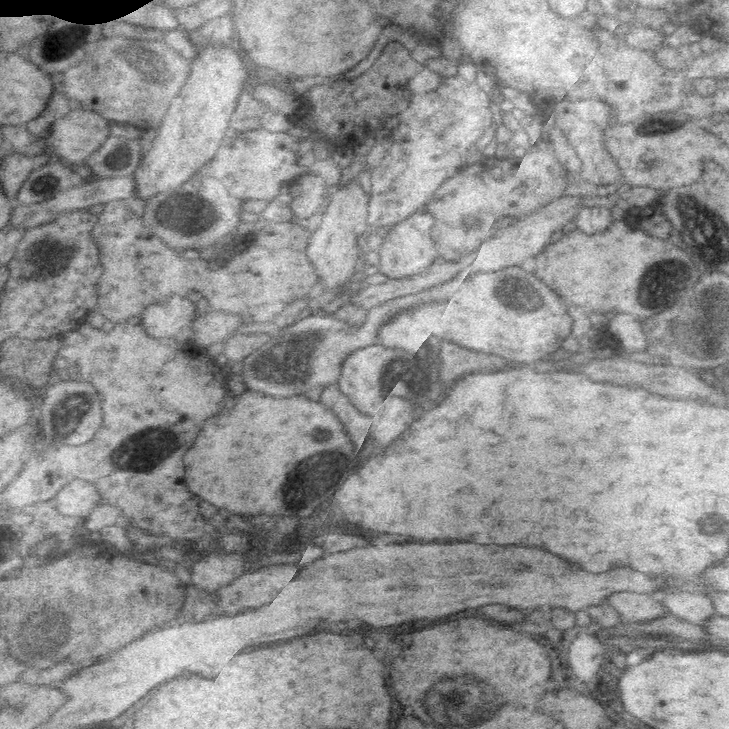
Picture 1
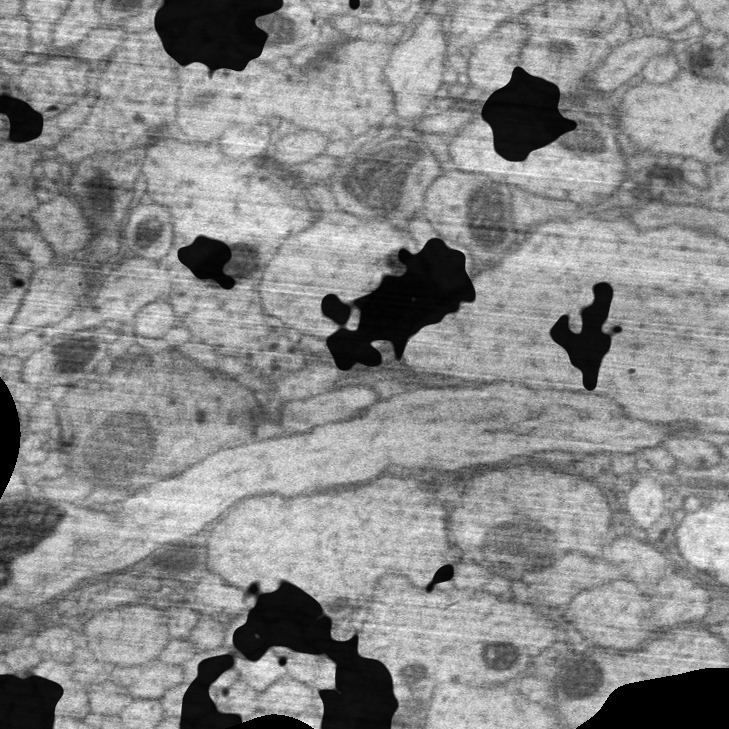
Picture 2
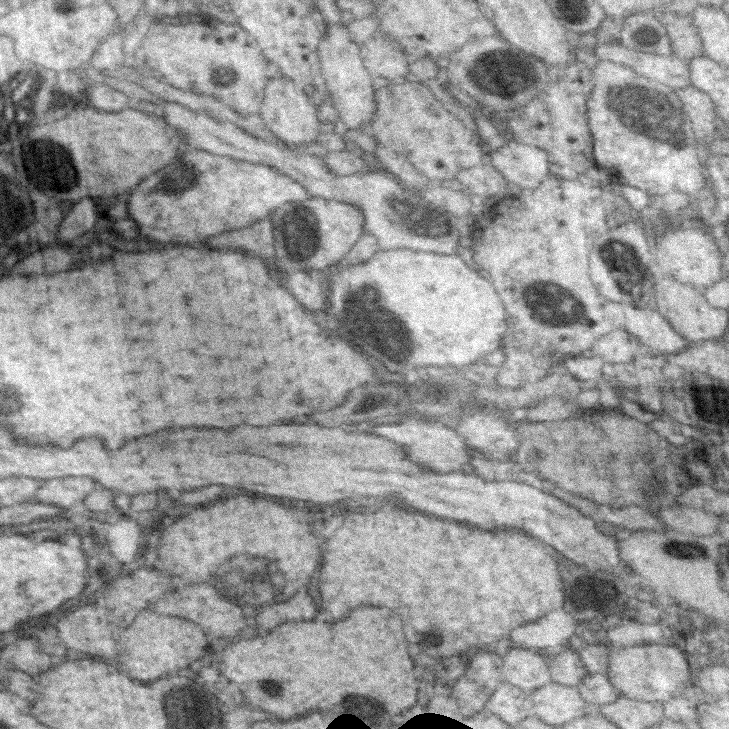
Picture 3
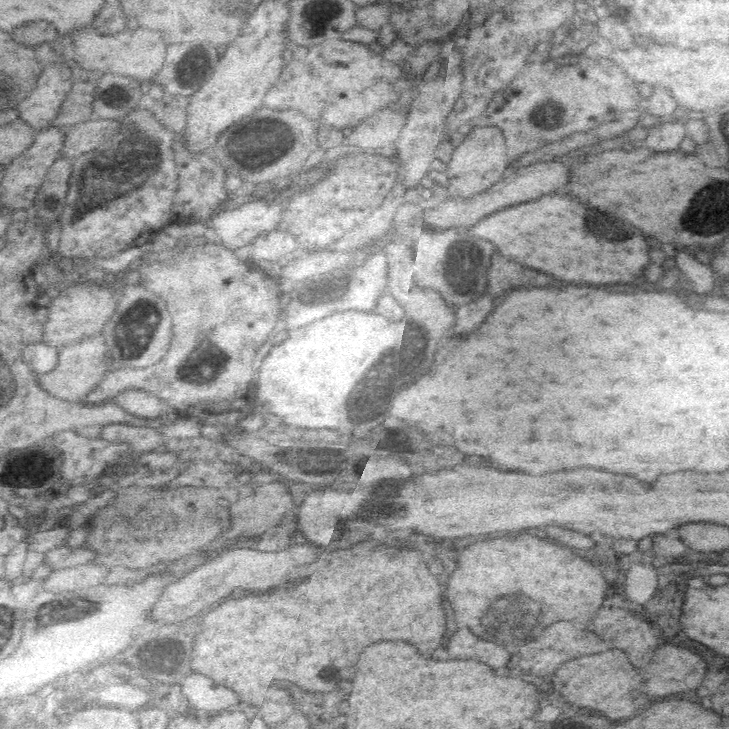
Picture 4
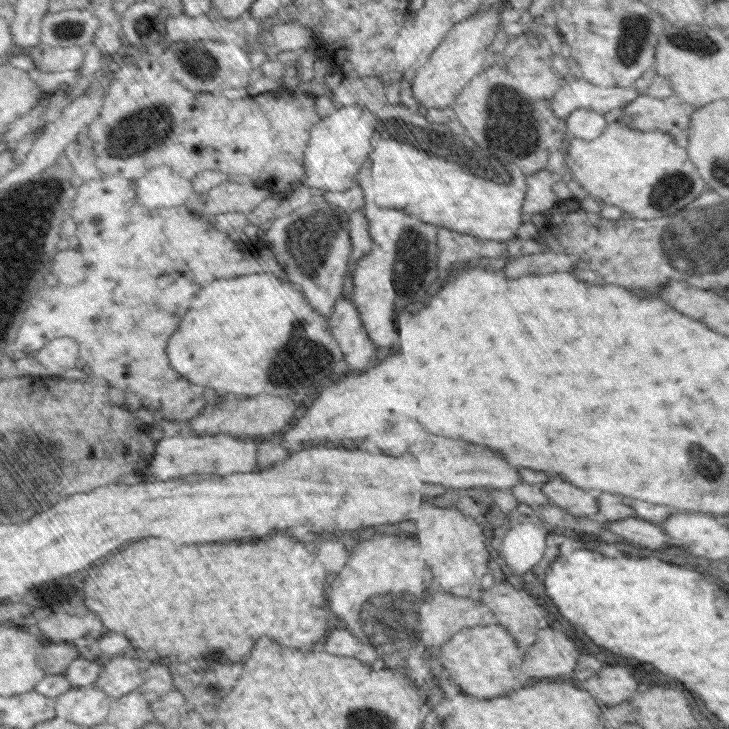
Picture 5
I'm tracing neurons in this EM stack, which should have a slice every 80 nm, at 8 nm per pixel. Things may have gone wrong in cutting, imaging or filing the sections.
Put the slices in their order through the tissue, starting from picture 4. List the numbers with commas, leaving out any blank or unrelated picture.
4, 3, 1, 2, 5

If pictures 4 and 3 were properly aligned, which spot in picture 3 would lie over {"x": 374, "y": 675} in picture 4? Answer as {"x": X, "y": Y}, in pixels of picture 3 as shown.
{"x": 390, "y": 636}

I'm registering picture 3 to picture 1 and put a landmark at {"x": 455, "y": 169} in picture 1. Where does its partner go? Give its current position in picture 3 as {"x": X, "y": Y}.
{"x": 235, "y": 27}

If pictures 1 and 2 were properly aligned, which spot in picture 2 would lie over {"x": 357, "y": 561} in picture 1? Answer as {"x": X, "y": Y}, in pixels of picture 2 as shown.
{"x": 418, "y": 403}

